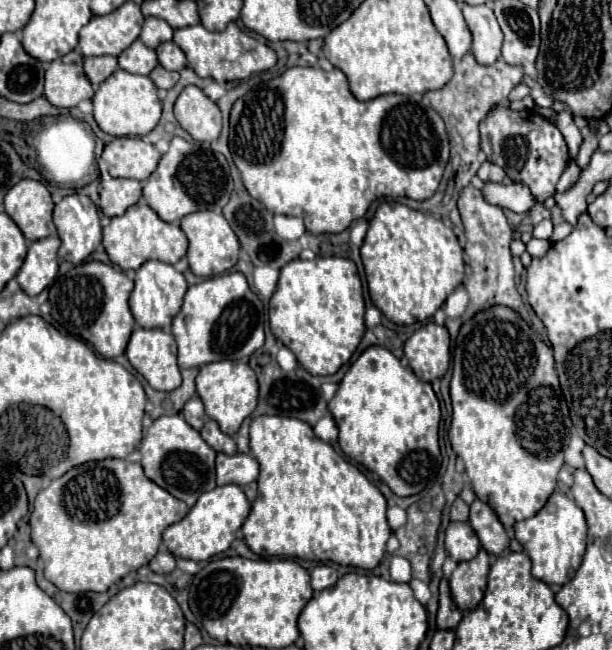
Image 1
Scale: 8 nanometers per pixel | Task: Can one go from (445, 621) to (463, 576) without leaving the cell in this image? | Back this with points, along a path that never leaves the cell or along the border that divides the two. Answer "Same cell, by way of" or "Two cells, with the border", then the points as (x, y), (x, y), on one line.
Two cells, with the border (449, 580), (450, 593), (451, 596), (453, 596), (454, 603), (456, 604), (456, 607), (458, 607), (458, 609), (460, 609), (460, 611), (463, 612)

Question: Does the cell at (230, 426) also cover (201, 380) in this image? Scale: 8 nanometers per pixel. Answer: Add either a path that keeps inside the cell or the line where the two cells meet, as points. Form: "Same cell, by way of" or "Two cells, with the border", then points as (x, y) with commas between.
Same cell, by way of (211, 411)

